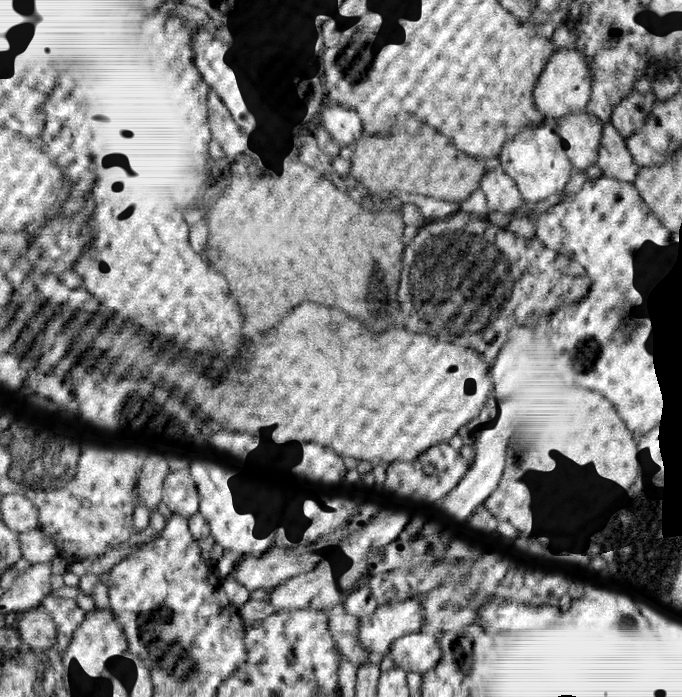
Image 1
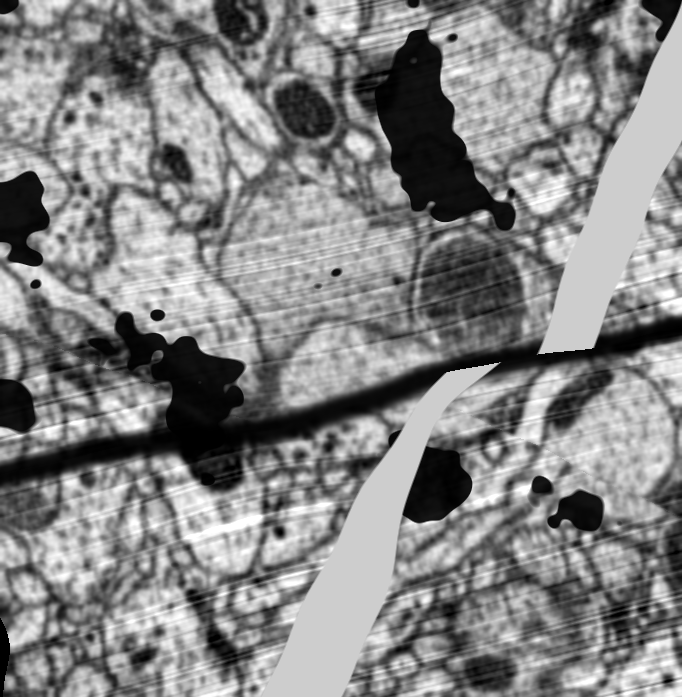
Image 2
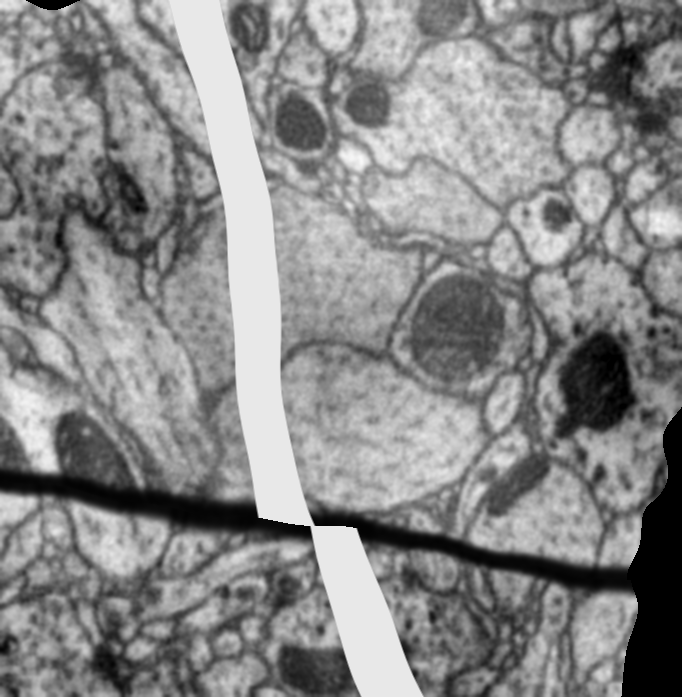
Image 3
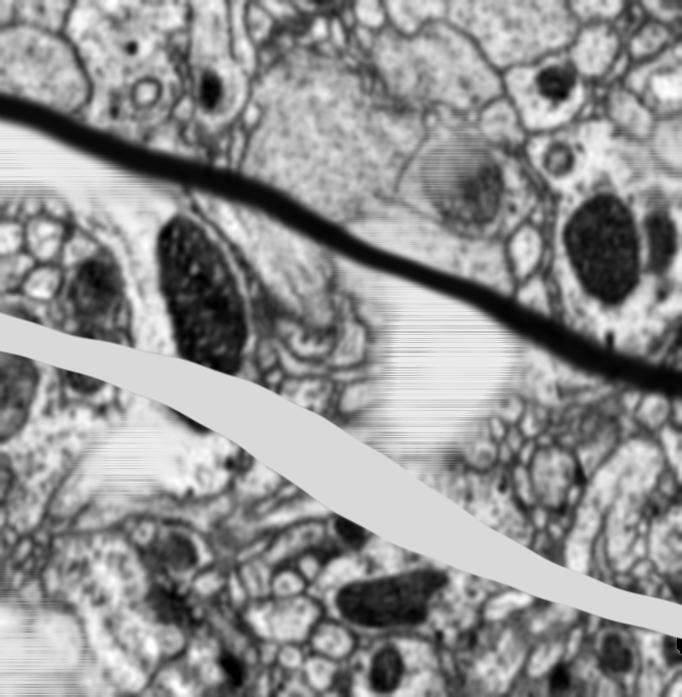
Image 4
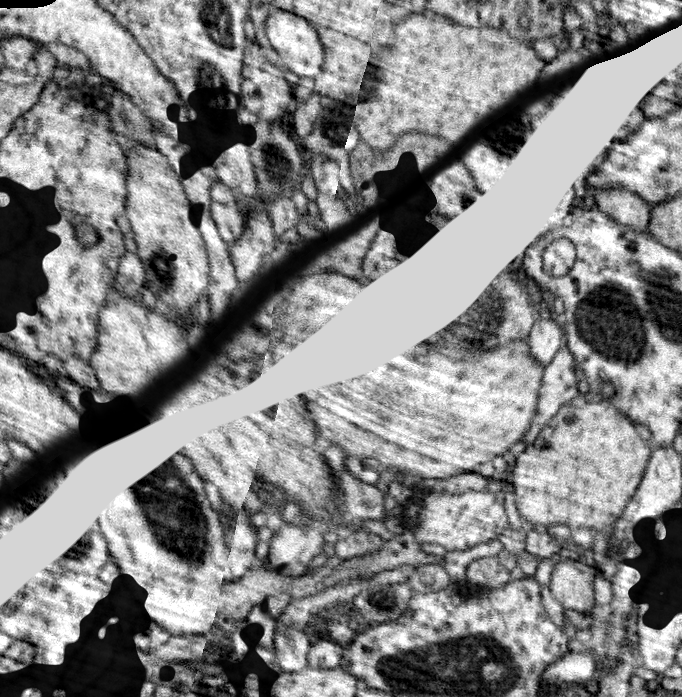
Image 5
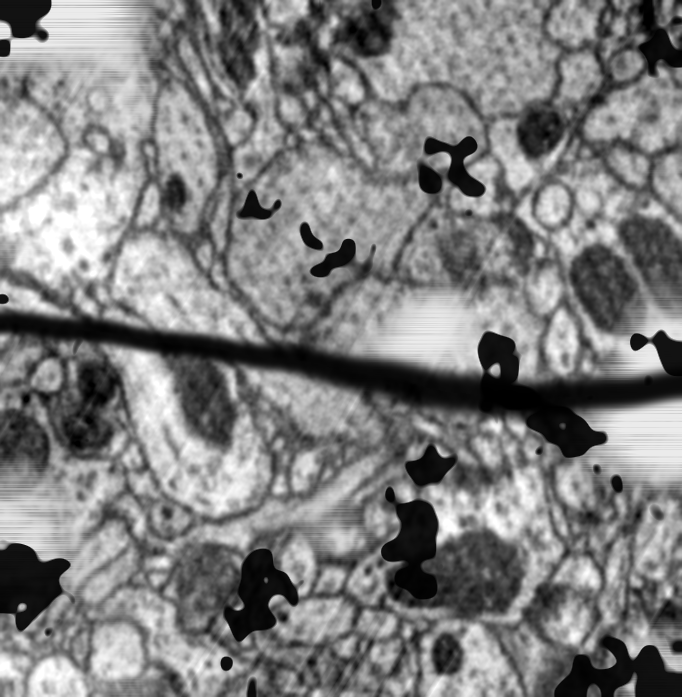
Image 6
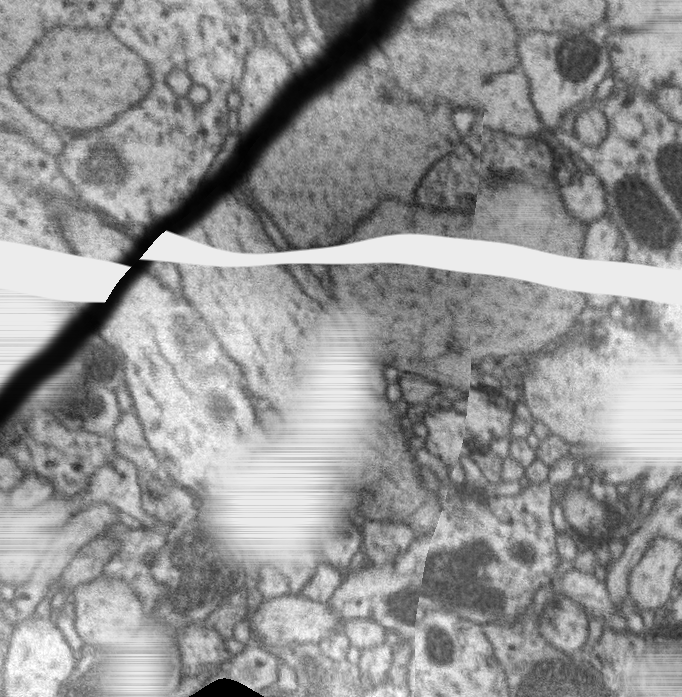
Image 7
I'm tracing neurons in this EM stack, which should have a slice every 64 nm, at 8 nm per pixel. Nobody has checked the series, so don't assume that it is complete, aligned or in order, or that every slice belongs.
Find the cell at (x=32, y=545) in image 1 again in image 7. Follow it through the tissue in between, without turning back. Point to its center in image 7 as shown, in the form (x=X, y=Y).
(x=37, y=490)

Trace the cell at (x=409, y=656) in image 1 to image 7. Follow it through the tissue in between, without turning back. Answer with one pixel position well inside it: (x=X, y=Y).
(x=362, y=634)

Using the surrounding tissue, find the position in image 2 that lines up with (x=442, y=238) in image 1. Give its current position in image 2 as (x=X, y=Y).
(x=452, y=245)

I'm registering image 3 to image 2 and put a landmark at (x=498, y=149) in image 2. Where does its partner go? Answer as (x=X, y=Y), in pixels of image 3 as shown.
(x=500, y=183)

